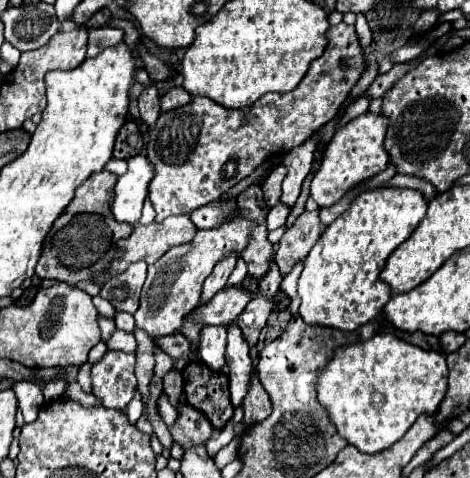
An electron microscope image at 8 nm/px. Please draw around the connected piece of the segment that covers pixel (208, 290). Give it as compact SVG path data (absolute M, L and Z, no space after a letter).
M227 254L225 258L221 258L221 262L217 262L217 266L213 268L213 272L209 274L209 278L203 284L203 296L201 302L207 302L209 298L213 298L219 290L223 290L227 286L227 278L235 268L237 262L237 254Z

